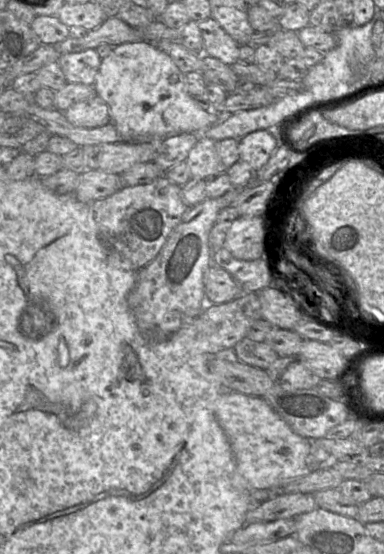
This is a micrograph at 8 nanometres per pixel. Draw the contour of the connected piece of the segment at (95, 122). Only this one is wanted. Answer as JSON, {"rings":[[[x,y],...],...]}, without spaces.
{"rings":[[[98,95],[73,104],[63,113],[71,124],[80,128],[98,128],[111,122],[109,106]]]}

